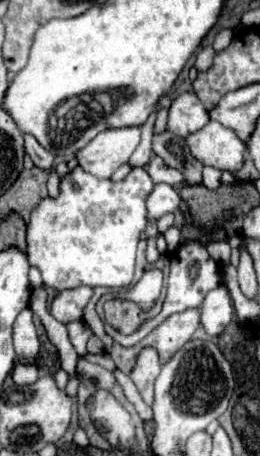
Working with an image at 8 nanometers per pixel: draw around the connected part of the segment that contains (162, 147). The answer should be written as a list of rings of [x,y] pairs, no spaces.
[[[170,131],[154,133],[152,137],[152,151],[168,163],[168,167],[176,167],[184,173],[188,185],[198,185],[202,181],[202,163],[192,157],[186,139],[178,137]]]

